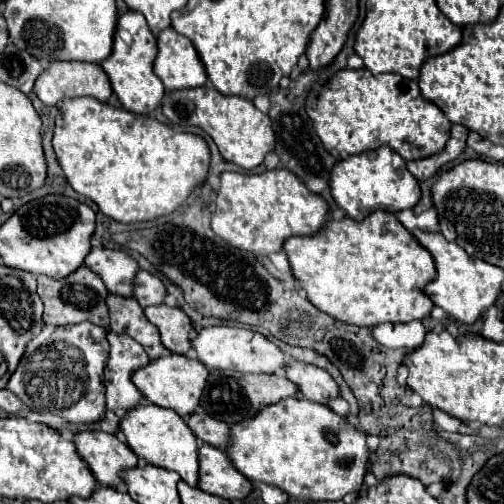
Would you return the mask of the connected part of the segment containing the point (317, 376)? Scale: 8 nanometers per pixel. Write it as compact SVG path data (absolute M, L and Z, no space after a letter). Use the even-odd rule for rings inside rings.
M295 361L287 367L287 377L309 401L327 403L329 399L339 397L339 385L335 383L335 379L325 369L319 369L315 365L303 365Z

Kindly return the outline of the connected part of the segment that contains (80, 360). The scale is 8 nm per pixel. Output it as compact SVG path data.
M89 321L65 327L45 325L43 331L29 341L27 353L19 369L7 385L31 411L53 413L69 423L91 425L105 417L103 371L107 367L109 341L107 329Z

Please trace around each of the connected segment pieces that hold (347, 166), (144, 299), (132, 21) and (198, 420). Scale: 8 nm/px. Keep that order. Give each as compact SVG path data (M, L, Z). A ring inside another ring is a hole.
M379 147L371 153L351 155L335 165L331 171L331 195L337 205L355 221L363 221L375 211L397 213L403 209L413 209L421 199L419 181L409 173L407 163L389 147Z
M139 271L137 279L135 279L135 299L143 305L143 307L151 307L151 305L161 305L165 301L167 289L163 285L163 281L147 271Z
M129 11L119 17L113 53L107 61L101 63L101 67L105 69L105 73L113 85L113 91L117 93L123 109L127 109L133 115L149 115L163 101L165 87L163 87L163 81L153 71L153 61L157 57L157 51L159 49L157 49L155 35L149 29L149 25L141 13Z
M195 411L187 425L193 429L193 433L203 441L203 443L209 443L217 449L227 449L227 443L231 439L231 429L227 423L223 421L217 421L215 417L203 413L203 411Z

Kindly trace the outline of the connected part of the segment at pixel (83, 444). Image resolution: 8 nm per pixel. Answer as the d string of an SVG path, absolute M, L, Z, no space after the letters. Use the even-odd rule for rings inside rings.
M83 431L83 433L77 433L75 435L75 445L79 449L79 455L87 461L87 465L91 467L95 479L101 483L101 485L107 485L107 487L121 487L123 485L123 477L121 473L125 469L135 469L139 467L139 457L127 449L127 445L117 439L117 435L111 435L111 433L103 433L103 431Z

